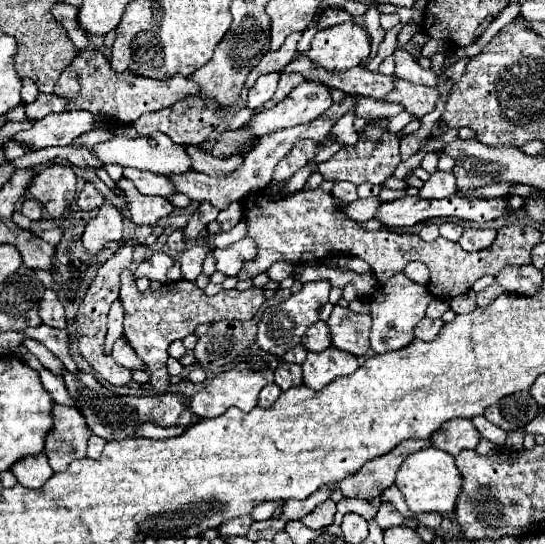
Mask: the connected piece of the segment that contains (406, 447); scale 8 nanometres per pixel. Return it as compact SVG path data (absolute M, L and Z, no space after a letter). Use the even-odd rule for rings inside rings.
M425 439L403 441L401 445L397 445L397 449L385 453L385 457L375 457L375 459L367 461L357 473L345 477L339 485L339 489L343 491L345 497L371 499L371 497L379 495L383 489L387 489L389 485L393 485L395 473L401 467L401 461L407 455L411 455L423 447L429 447L429 441L425 441Z

